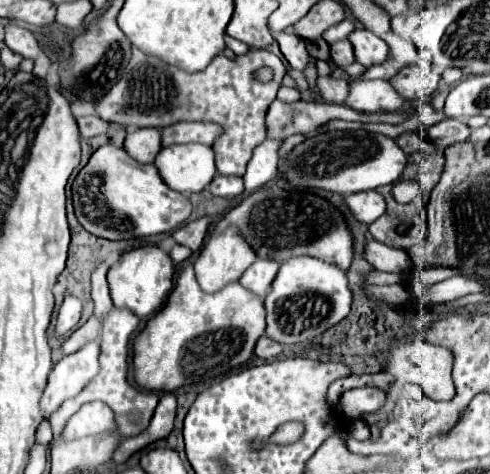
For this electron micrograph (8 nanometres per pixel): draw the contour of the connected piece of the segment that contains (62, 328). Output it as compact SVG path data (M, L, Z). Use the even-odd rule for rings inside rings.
M65 296L65 302L59 308L57 314L57 324L55 324L55 334L65 336L81 318L81 300L75 296Z

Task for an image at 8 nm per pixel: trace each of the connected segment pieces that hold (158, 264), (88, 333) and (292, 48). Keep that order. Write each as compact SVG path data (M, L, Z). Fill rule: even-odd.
M143 246L137 250L131 250L127 254L123 254L111 268L107 274L107 282L109 282L109 290L111 290L111 300L117 308L127 308L133 314L137 314L139 318L143 316L151 316L153 312L157 312L163 304L163 300L167 298L169 290L173 288L173 260L167 252L163 252L159 246Z
M91 316L81 328L77 328L65 342L63 342L63 352L65 354L73 354L77 352L83 344L95 340L101 332L101 324L99 324L99 318L97 316Z
M279 32L279 34L275 34L275 40L277 40L279 48L281 48L281 54L291 64L291 68L305 70L305 66L309 62L305 40L291 34L291 32Z

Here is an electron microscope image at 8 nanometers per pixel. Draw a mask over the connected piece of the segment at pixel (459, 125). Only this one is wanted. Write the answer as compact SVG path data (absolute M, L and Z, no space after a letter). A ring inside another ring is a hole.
M451 118L441 120L427 128L427 140L437 146L443 146L443 148L457 144L457 142L465 142L469 138L469 134L471 134L471 130L465 122L451 120Z

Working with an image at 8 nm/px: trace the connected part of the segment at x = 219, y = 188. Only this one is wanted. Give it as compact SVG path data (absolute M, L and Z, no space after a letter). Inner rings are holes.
M217 174L215 180L209 184L209 192L213 196L221 196L221 198L235 198L243 192L243 178Z

